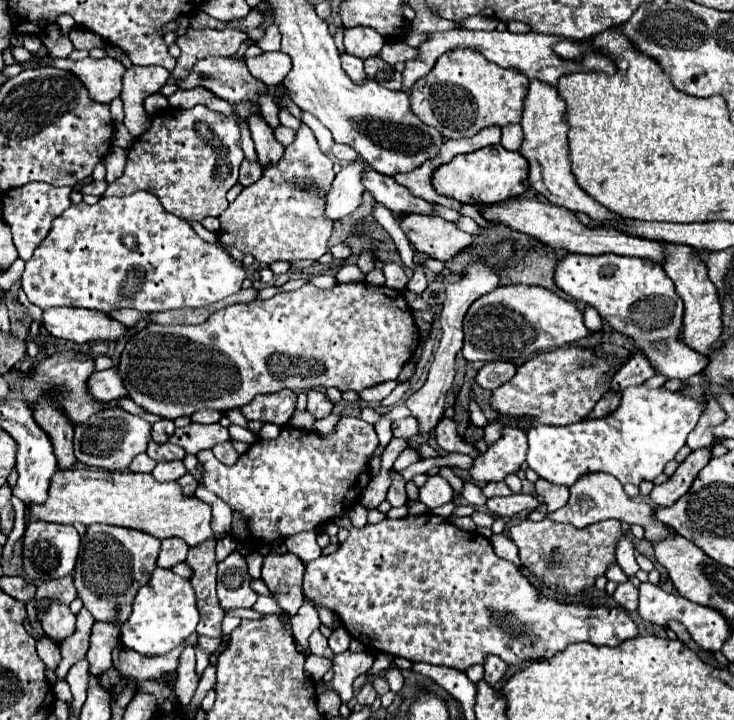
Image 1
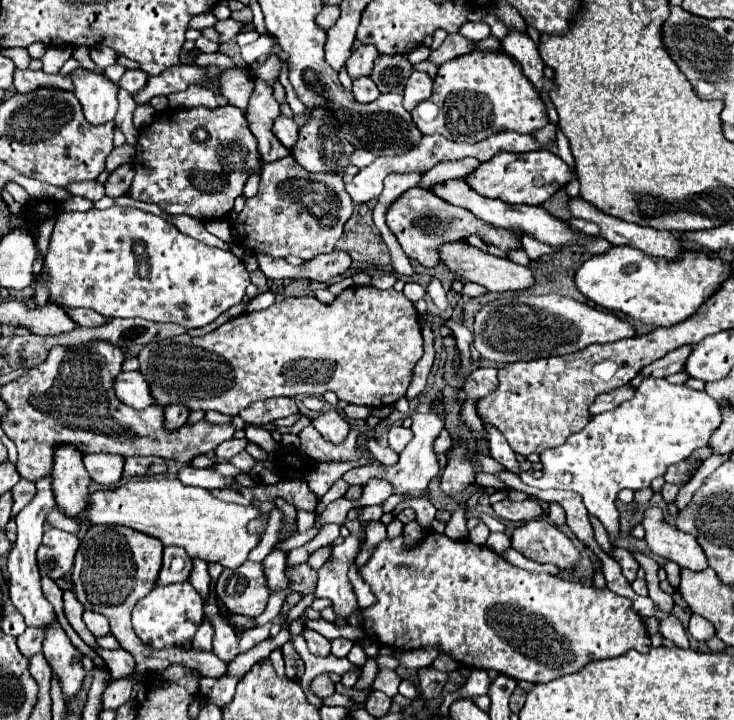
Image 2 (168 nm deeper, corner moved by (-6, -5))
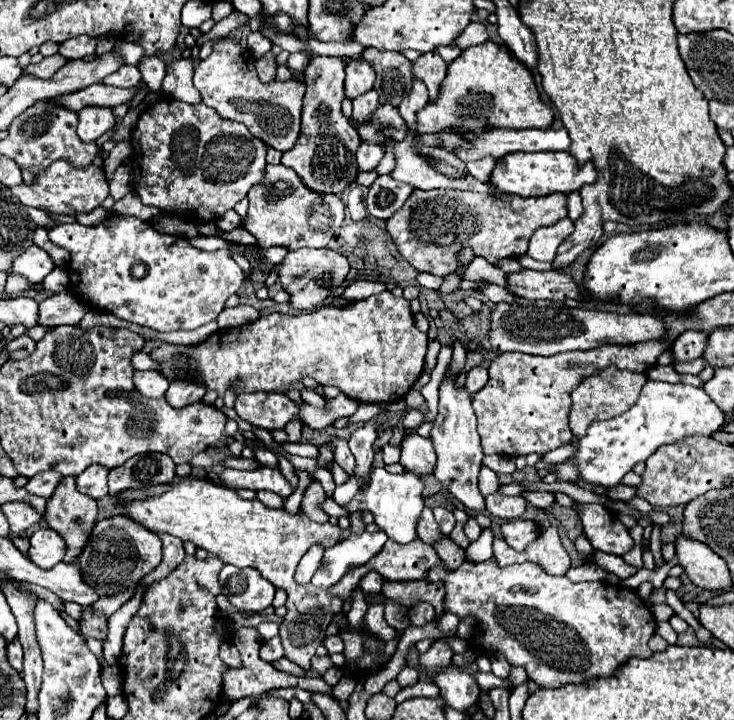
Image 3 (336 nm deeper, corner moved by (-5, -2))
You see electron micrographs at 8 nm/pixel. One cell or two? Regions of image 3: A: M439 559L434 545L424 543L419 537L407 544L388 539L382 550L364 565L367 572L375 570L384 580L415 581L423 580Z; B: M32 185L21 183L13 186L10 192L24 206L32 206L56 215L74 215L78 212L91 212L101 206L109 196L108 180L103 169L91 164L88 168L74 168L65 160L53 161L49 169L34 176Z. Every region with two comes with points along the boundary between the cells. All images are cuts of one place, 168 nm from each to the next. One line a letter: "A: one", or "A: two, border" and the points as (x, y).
A: one
B: one

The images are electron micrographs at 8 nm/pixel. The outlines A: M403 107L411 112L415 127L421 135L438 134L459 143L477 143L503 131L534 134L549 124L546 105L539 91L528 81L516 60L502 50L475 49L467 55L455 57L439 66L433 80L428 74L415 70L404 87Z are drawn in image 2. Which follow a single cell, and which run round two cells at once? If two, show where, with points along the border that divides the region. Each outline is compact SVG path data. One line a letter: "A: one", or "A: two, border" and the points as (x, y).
A: two, border (433, 80), (431, 95), (421, 101), (411, 112)

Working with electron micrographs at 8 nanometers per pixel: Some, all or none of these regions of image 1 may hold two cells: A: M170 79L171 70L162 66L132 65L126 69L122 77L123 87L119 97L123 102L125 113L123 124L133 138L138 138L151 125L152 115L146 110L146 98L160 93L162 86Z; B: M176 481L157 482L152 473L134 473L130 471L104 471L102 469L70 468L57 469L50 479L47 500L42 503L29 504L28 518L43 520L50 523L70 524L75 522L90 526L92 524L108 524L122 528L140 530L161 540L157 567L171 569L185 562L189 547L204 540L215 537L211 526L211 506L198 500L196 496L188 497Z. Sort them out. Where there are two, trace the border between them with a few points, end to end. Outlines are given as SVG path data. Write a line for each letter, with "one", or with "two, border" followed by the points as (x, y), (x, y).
A: one
B: two, border (161, 541), (165, 537), (177, 536), (189, 546)

